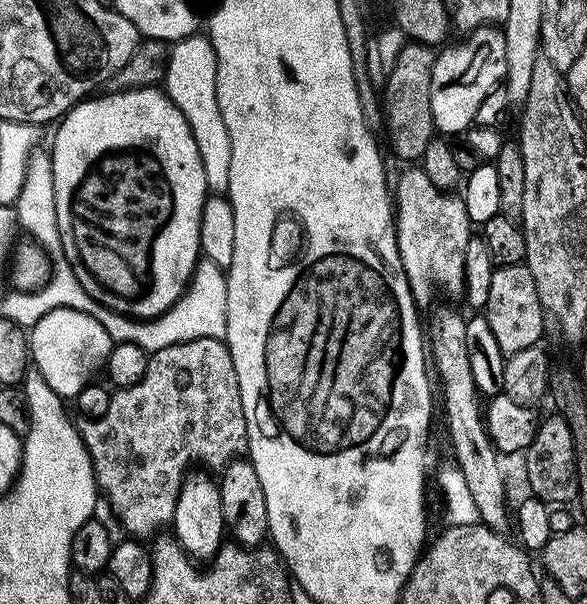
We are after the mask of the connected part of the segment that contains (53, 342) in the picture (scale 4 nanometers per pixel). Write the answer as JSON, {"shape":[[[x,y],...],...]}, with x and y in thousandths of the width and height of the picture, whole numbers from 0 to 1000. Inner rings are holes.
{"shape":[[[111,507],[109,510],[95,510],[94,513],[80,513],[77,520],[66,525],[65,531],[49,541],[48,558],[51,561],[53,588],[65,589],[72,586],[72,593],[78,599],[85,599],[85,613],[92,619],[119,619],[119,626],[131,636],[147,636],[155,631],[153,626],[160,618],[169,618],[170,608],[179,601],[181,591],[187,586],[189,563],[184,550],[177,550],[158,518],[143,517],[145,512],[135,510],[124,513]]]}

